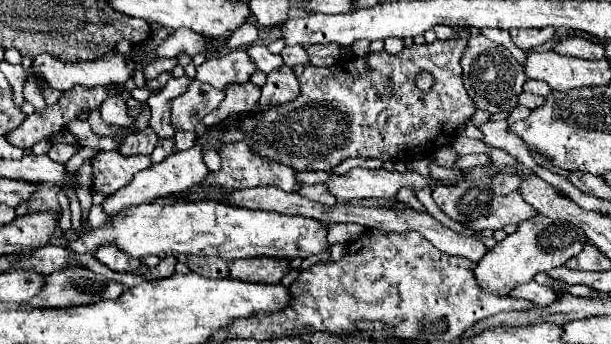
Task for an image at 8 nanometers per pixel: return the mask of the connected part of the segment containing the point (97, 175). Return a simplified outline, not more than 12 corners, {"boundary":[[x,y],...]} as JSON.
{"boundary":[[99,150],[93,188],[109,196],[149,166],[149,156]]}

